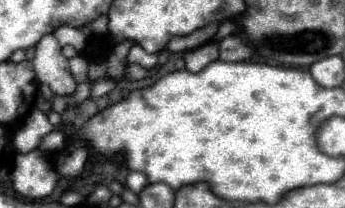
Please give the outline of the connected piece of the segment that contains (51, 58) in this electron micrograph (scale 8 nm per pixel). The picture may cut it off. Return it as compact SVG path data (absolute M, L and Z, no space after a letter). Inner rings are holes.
M45 35L35 45L33 69L37 73L37 79L47 81L55 95L67 97L75 93L77 83L69 73L69 61L63 57L61 47L53 35Z

